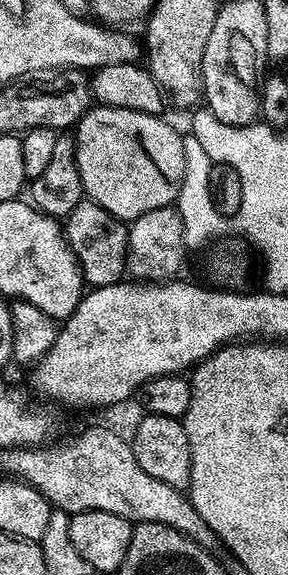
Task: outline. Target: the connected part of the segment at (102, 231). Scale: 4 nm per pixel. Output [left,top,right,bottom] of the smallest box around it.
[63,198,129,288]

